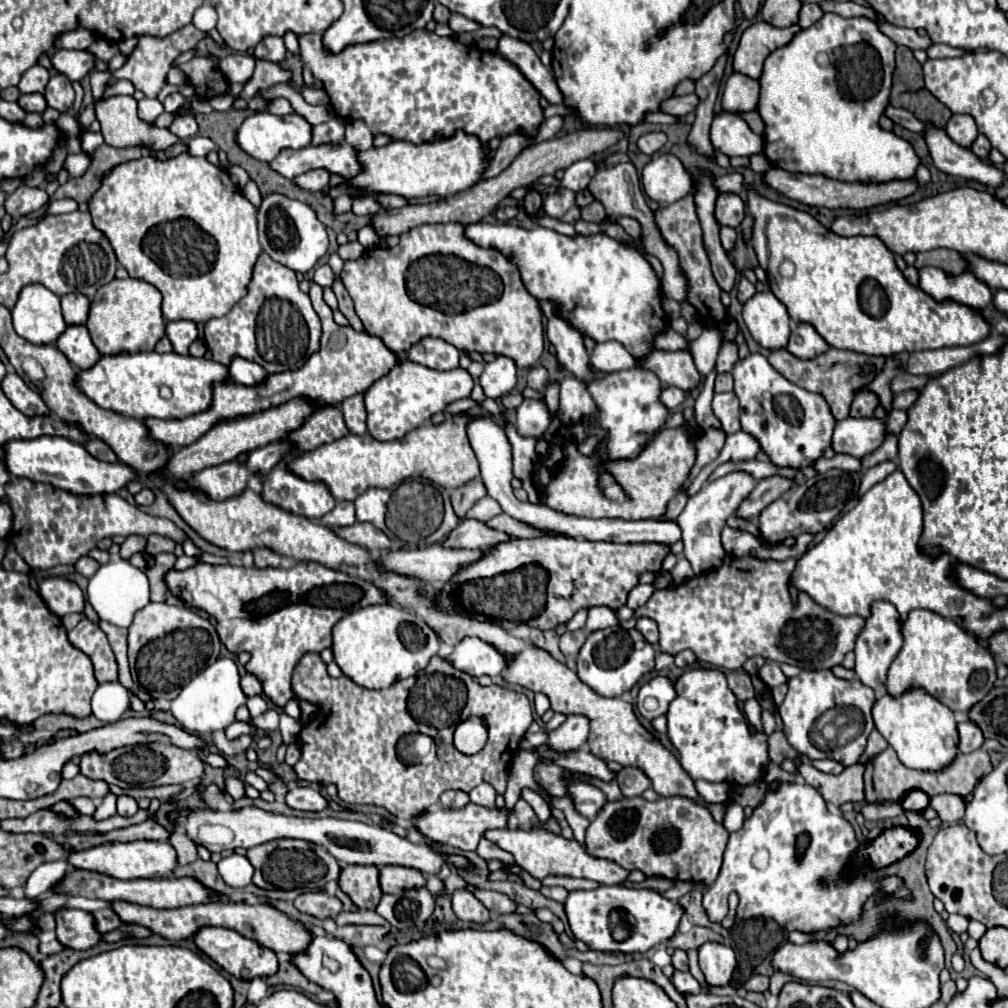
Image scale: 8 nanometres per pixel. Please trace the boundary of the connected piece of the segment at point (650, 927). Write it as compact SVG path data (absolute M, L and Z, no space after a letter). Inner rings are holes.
M599 885L593 891L571 891L565 901L565 911L575 939L583 941L589 949L623 953L643 953L671 939L685 913L677 901L669 901L657 891L623 885Z

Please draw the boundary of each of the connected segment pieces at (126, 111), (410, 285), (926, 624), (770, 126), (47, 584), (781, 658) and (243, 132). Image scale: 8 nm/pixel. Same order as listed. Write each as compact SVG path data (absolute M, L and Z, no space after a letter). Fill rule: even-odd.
M117 95L109 99L95 101L95 115L101 123L101 135L111 147L143 147L151 151L165 151L169 145L175 145L179 139L169 129L157 129L153 123L145 123L137 117L137 101L133 97Z
M445 223L445 225L421 225L421 227L413 227L409 229L407 233L401 235L401 241L399 245L395 247L375 247L375 249L367 249L363 251L363 255L359 259L353 259L353 261L345 261L345 267L341 271L341 281L345 285L345 289L349 291L353 303L355 303L355 311L357 311L357 317L363 321L363 327L369 335L377 335L385 347L389 347L391 351L409 351L415 343L419 343L423 337L439 337L451 345L455 345L459 351L465 351L465 353L471 353L471 351L477 351L477 353L497 353L497 355L505 355L509 359L513 359L517 363L517 367L533 367L541 353L543 353L543 313L541 313L541 307L539 307L539 301L533 299L533 295L529 295L523 279L521 279L521 273L517 271L517 265L507 257L503 255L501 251L497 249L485 249L485 247L479 247L471 241L467 241L463 237L463 225L461 223Z
M915 609L903 623L903 647L887 673L887 693L897 695L909 687L925 687L951 711L967 713L993 687L995 661L975 635L969 635L955 619Z
M823 13L813 27L801 29L789 45L773 51L763 65L757 107L765 123L763 139L769 163L785 171L829 175L829 179L841 179L845 183L889 183L913 179L921 161L911 143L879 127L879 117L889 103L895 49L897 45L879 31L875 21L865 17L843 19L835 13Z
M63 577L43 579L39 585L39 595L47 603L47 607L59 617L67 613L83 611L83 605L85 605L85 597L79 585Z
M757 557L725 559L717 571L697 575L679 587L657 589L651 599L635 609L633 617L625 623L619 623L625 629L635 627L635 621L649 617L659 625L659 645L661 651L677 655L683 649L691 649L699 661L711 663L717 669L739 669L749 657L763 657L775 663L789 663L799 669L833 669L841 665L845 653L853 651L855 639L865 623L859 615L841 617L819 603L813 603L805 591L799 593L797 603L789 595L789 571L793 571L793 557L787 561L761 561Z
M251 113L235 133L237 145L259 161L273 161L281 149L303 149L311 143L311 125L301 115L271 115L271 113Z

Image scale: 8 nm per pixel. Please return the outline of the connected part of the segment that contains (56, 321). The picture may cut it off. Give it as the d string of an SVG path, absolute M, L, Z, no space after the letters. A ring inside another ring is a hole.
M29 283L21 289L11 315L15 331L31 343L55 343L67 327L61 315L59 297L47 287L41 287L41 283Z

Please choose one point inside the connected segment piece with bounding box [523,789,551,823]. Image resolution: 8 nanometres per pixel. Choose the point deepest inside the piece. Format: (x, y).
(539, 805)

